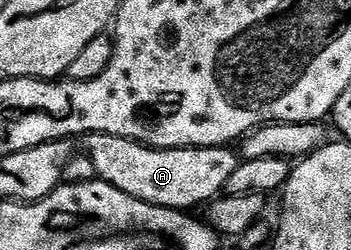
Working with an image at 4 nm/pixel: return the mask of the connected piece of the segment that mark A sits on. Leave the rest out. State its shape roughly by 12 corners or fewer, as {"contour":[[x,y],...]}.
{"contour":[[87,136],[103,182],[187,212],[240,168],[231,146]]}

